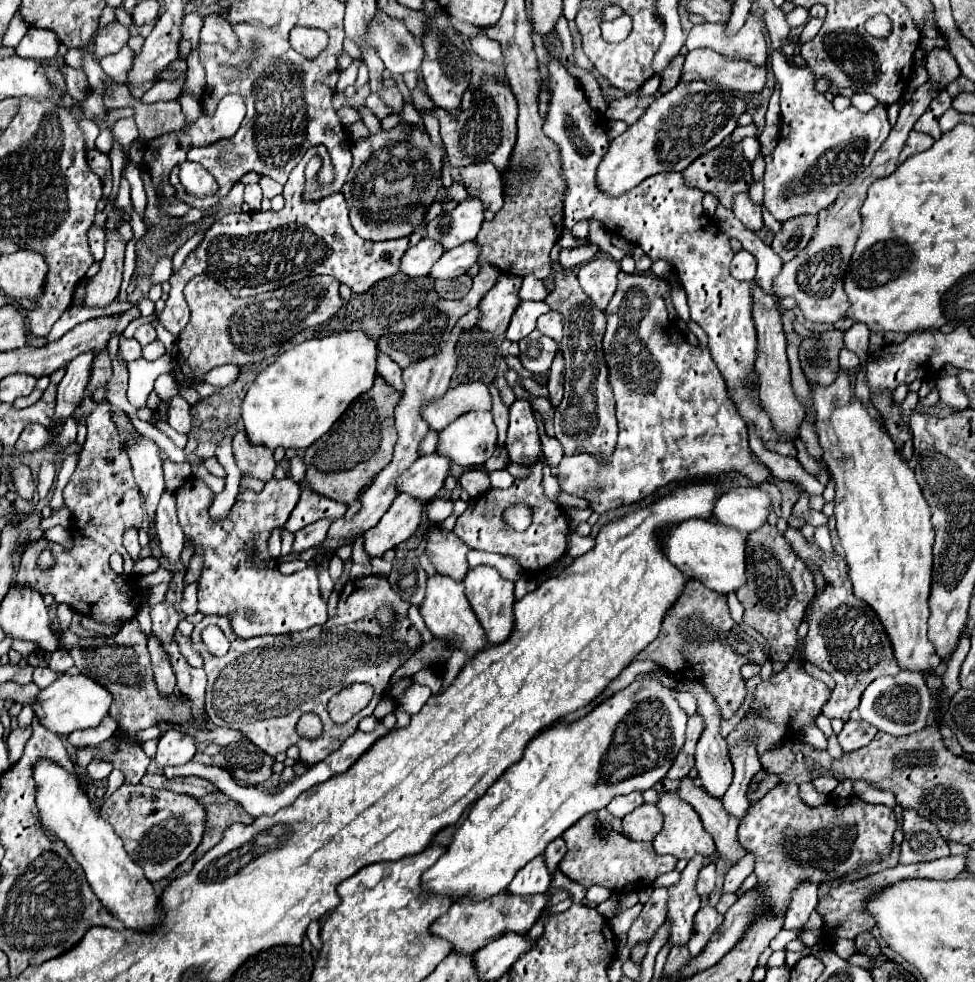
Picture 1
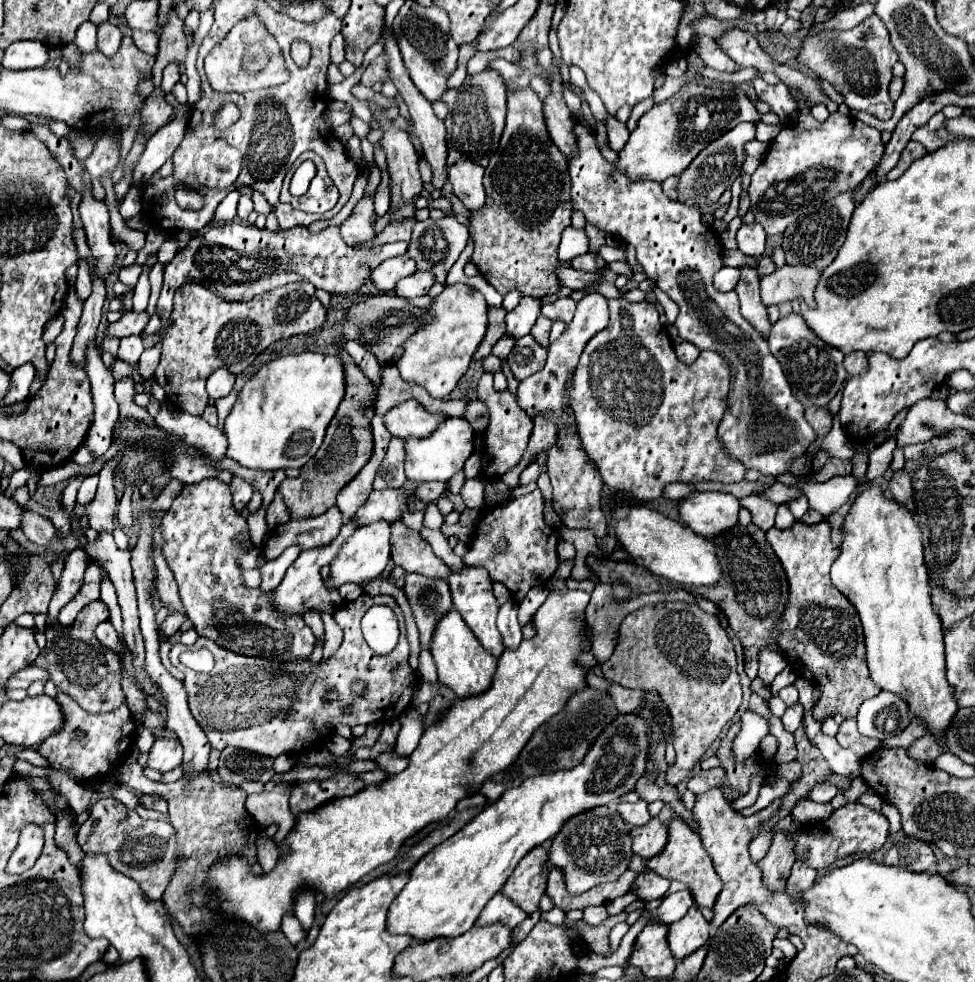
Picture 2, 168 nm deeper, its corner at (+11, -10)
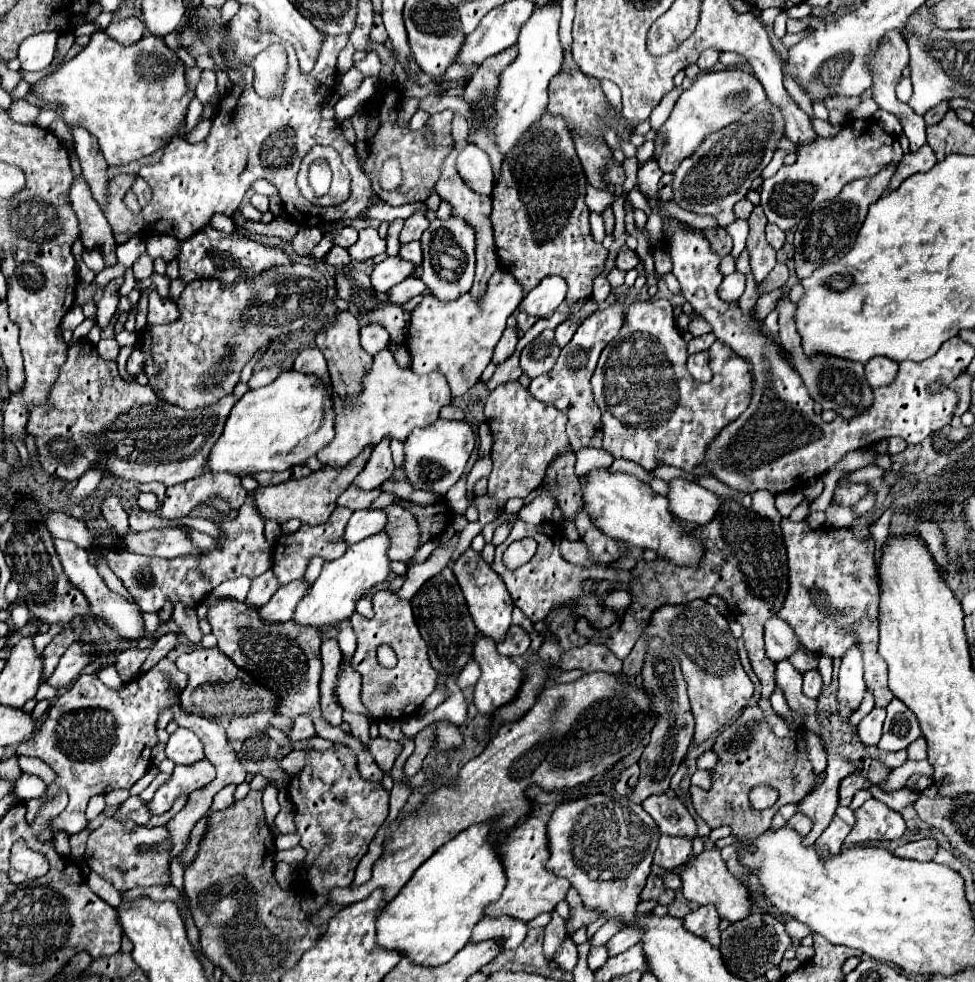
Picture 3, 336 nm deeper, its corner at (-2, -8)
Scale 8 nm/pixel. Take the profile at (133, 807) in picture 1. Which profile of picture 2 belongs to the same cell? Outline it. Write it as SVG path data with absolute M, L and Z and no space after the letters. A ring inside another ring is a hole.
M114 797L100 799L92 809L88 821L78 831L78 845L84 853L106 853L114 871L134 879L142 891L152 899L162 899L176 867L176 833L166 821L132 821L132 811Z

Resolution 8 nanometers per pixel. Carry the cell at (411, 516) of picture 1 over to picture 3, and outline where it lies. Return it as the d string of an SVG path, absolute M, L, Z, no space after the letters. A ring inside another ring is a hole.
M381 531L381 533L375 533L373 537L367 537L363 541L349 545L343 557L339 557L335 561L327 561L321 575L311 585L309 593L297 605L293 619L299 625L313 625L313 627L325 631L325 629L329 629L331 623L351 617L355 611L357 599L363 597L375 585L387 581L387 577L391 573L391 561L387 557L389 545L391 545L391 537L385 531Z

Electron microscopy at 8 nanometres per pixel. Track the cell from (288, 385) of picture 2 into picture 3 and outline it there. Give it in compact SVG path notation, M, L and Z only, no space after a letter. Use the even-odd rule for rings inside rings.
M297 371L281 373L273 383L259 387L255 391L247 391L231 409L229 419L225 423L223 435L215 443L209 455L211 471L227 471L235 475L249 475L257 471L287 471L295 465L303 465L309 457L315 457L321 447L333 439L335 423L335 407L331 387L317 375L305 375Z

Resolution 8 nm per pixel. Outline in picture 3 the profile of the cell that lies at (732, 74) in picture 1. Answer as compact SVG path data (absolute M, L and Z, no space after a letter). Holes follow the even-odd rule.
M675 87L675 89L669 91L669 93L661 99L661 103L653 109L653 113L651 113L651 117L649 117L653 129L659 129L659 127L667 121L669 113L671 113L671 109L673 109L673 105L675 105L675 101L679 99L681 93L683 93L683 87Z

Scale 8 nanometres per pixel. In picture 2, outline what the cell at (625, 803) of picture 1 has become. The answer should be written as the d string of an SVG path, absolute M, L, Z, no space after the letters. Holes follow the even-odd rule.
M638 799L636 803L618 803L618 811L620 815L624 815L624 821L628 821L634 827L642 827L652 819L648 803L642 799Z

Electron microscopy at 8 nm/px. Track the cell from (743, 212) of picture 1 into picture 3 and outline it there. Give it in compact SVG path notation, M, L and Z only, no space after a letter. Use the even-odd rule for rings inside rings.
M773 223L767 225L765 237L767 237L767 241L769 241L769 245L771 245L773 249L781 249L783 243L785 243L785 233L783 233L777 225L773 225Z

